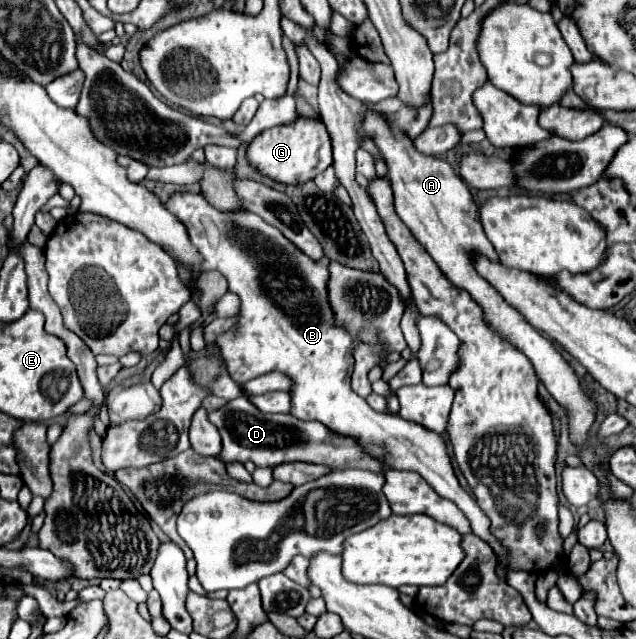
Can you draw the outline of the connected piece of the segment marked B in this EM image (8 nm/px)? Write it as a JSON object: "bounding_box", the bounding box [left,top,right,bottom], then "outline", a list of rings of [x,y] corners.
{"bounding_box":[166,193,506,561],"outline":[[[176,193],[166,201],[166,207],[186,225],[190,241],[204,255],[204,269],[220,271],[228,279],[228,289],[242,301],[238,325],[216,339],[230,377],[240,385],[268,371],[280,371],[292,377],[290,413],[294,417],[304,421],[314,419],[340,435],[356,437],[370,455],[384,457],[384,465],[390,469],[422,475],[438,495],[458,505],[470,519],[474,535],[488,541],[502,561],[506,561],[506,551],[488,531],[490,519],[460,487],[444,439],[422,425],[404,421],[400,415],[374,411],[366,399],[350,389],[354,339],[344,329],[334,327],[332,321],[326,299],[328,257],[310,261],[264,219],[248,211],[220,213],[200,193]]]}

